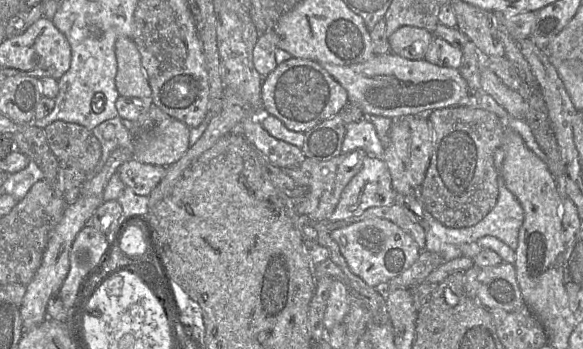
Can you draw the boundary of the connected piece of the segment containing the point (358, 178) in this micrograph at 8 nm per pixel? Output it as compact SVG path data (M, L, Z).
M365 156L362 168L344 188L337 207L325 221L349 220L369 208L396 204L396 195L384 160Z

